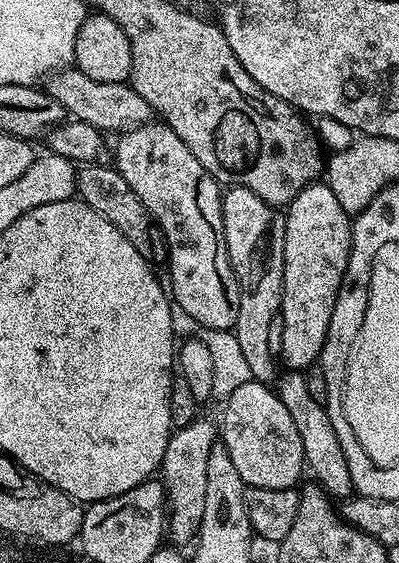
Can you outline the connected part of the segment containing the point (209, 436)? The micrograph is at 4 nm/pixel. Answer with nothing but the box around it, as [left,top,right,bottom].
[159,416,218,543]

